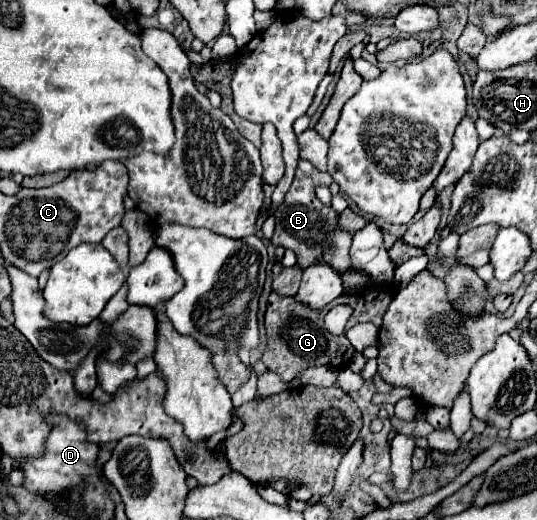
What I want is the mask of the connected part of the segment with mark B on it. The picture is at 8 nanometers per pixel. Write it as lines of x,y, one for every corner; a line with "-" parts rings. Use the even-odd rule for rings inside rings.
299,160
295,180
293,180
289,192
285,194
283,204
275,212
277,226
275,226
275,234
273,234
273,244
291,248
297,254
297,264
301,268
311,266
311,262
323,260
323,262
331,262
331,266
335,266
343,274
351,266
351,262
349,262
351,234
337,226
339,214
331,206
321,204
315,196
317,186
329,186
331,182
333,182
333,178
327,172
317,170
307,160

